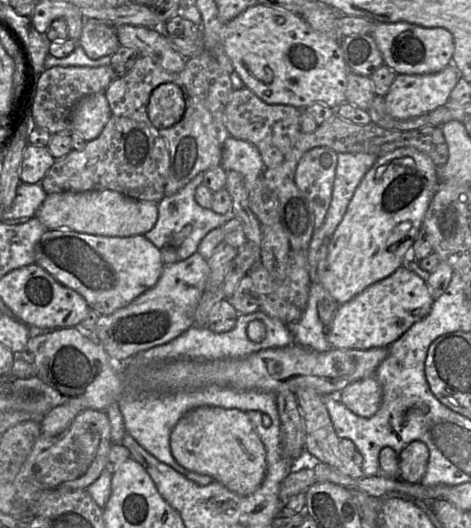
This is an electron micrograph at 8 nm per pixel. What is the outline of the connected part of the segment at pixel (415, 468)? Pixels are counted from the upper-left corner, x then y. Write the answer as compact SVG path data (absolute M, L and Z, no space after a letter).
M421 441L411 442L399 455L400 478L410 483L420 483L425 475L429 449Z

